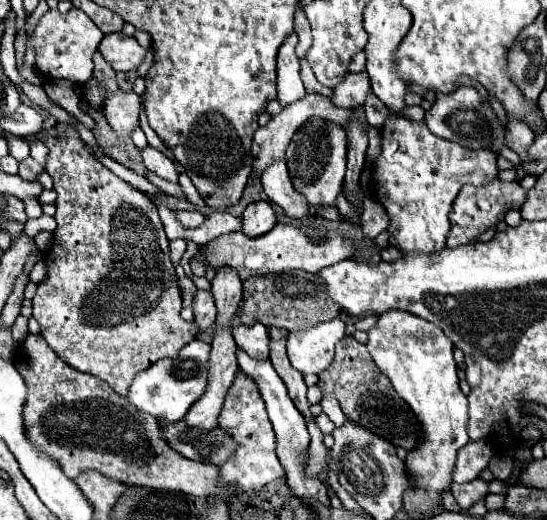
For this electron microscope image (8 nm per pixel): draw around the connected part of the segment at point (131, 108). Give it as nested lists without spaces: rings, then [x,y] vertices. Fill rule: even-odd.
[[[117,90],[115,94],[111,94],[105,100],[105,118],[109,122],[109,126],[113,128],[113,132],[127,140],[131,138],[131,134],[135,132],[137,124],[139,124],[139,108],[141,108],[141,96],[137,96],[133,90],[123,92]]]

